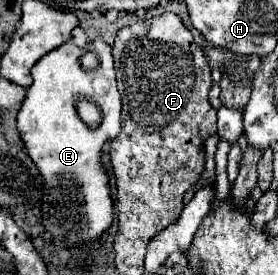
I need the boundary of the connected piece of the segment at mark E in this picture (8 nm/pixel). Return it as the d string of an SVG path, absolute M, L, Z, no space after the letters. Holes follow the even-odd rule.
M93 39L85 47L75 47L71 41L49 51L31 69L33 83L27 89L23 105L17 113L17 129L25 145L25 153L37 165L43 177L41 223L53 241L63 241L65 249L77 253L85 245L101 239L113 223L113 197L109 177L101 165L101 147L119 135L121 129L121 95L115 83L111 47ZM85 51L95 51L99 67L83 71L79 57ZM77 99L89 99L103 111L103 121L97 129L89 129L77 115ZM71 181L71 183L59 183Z

